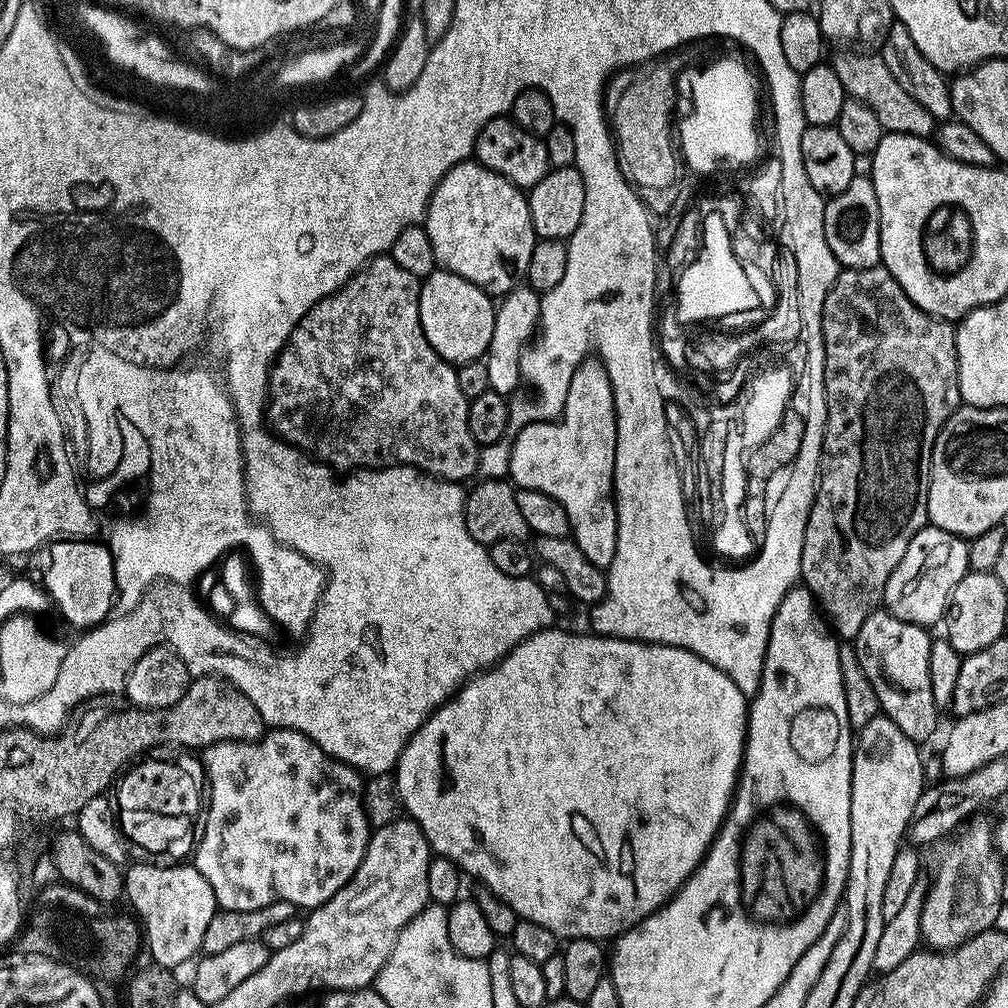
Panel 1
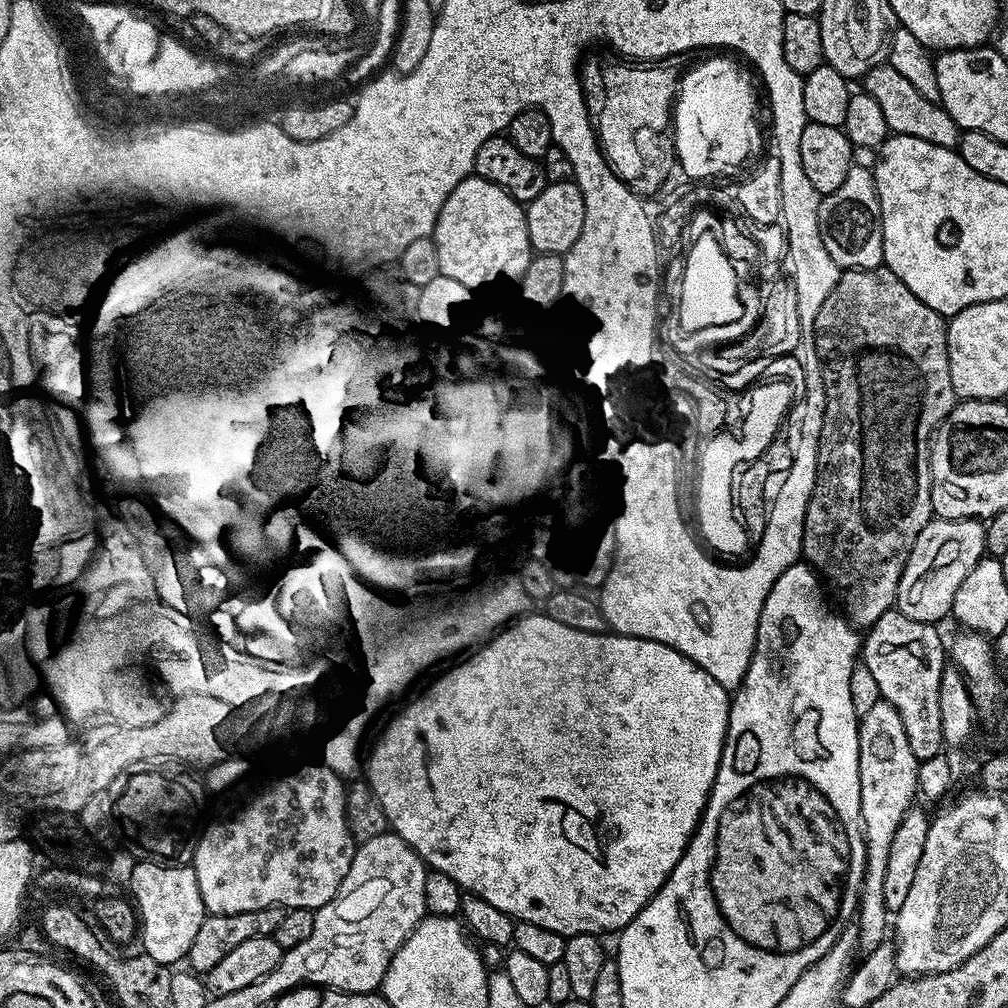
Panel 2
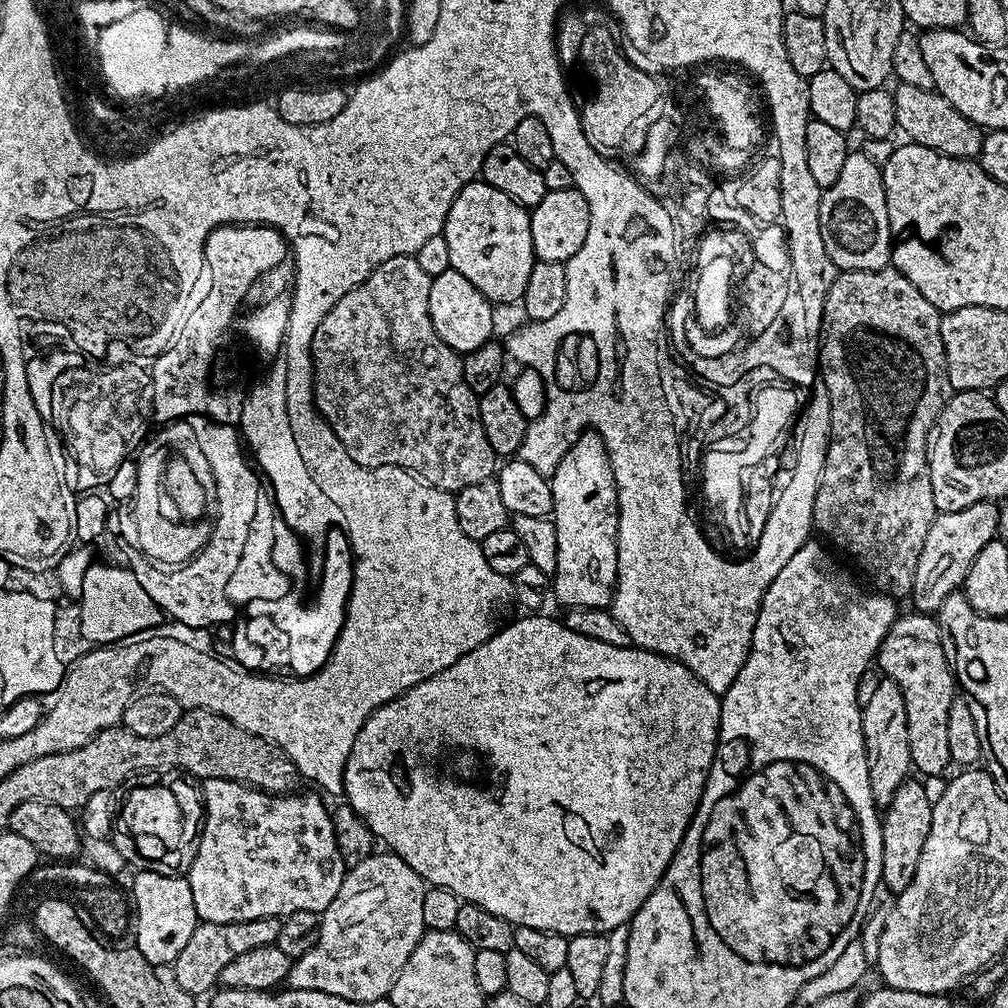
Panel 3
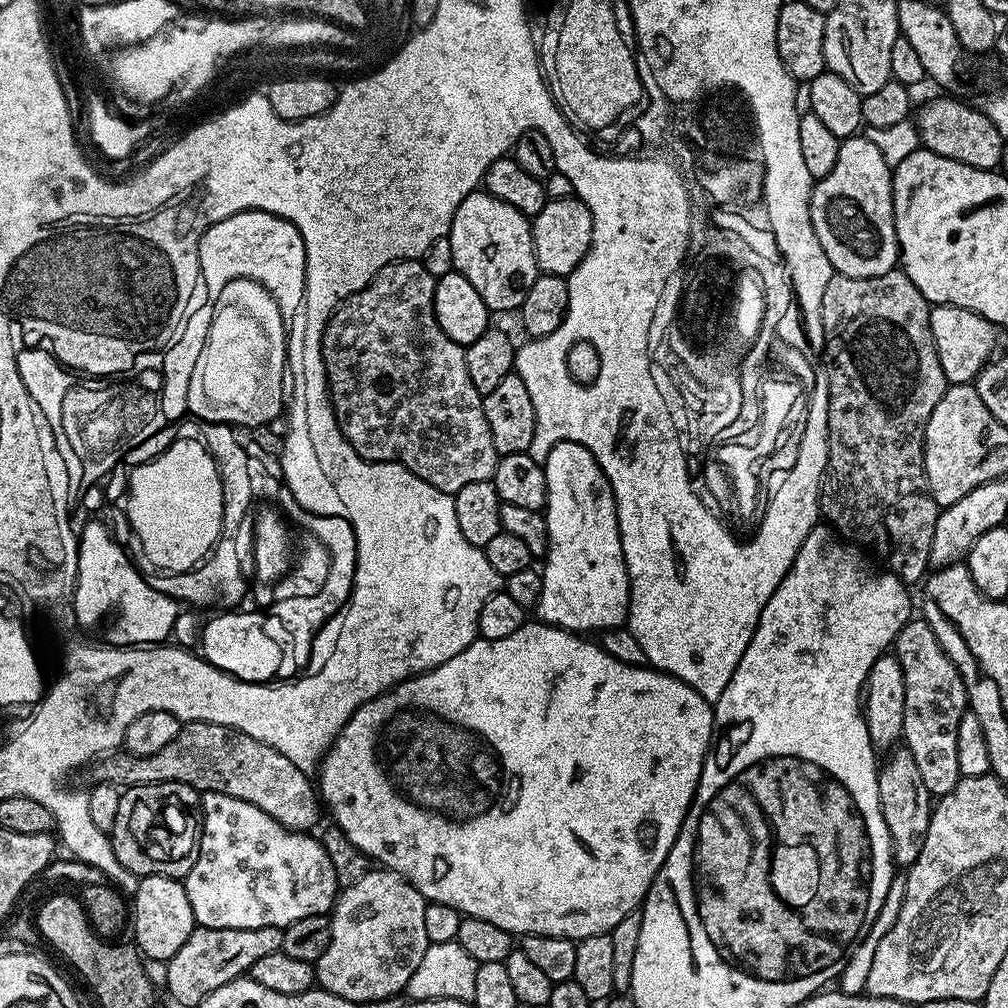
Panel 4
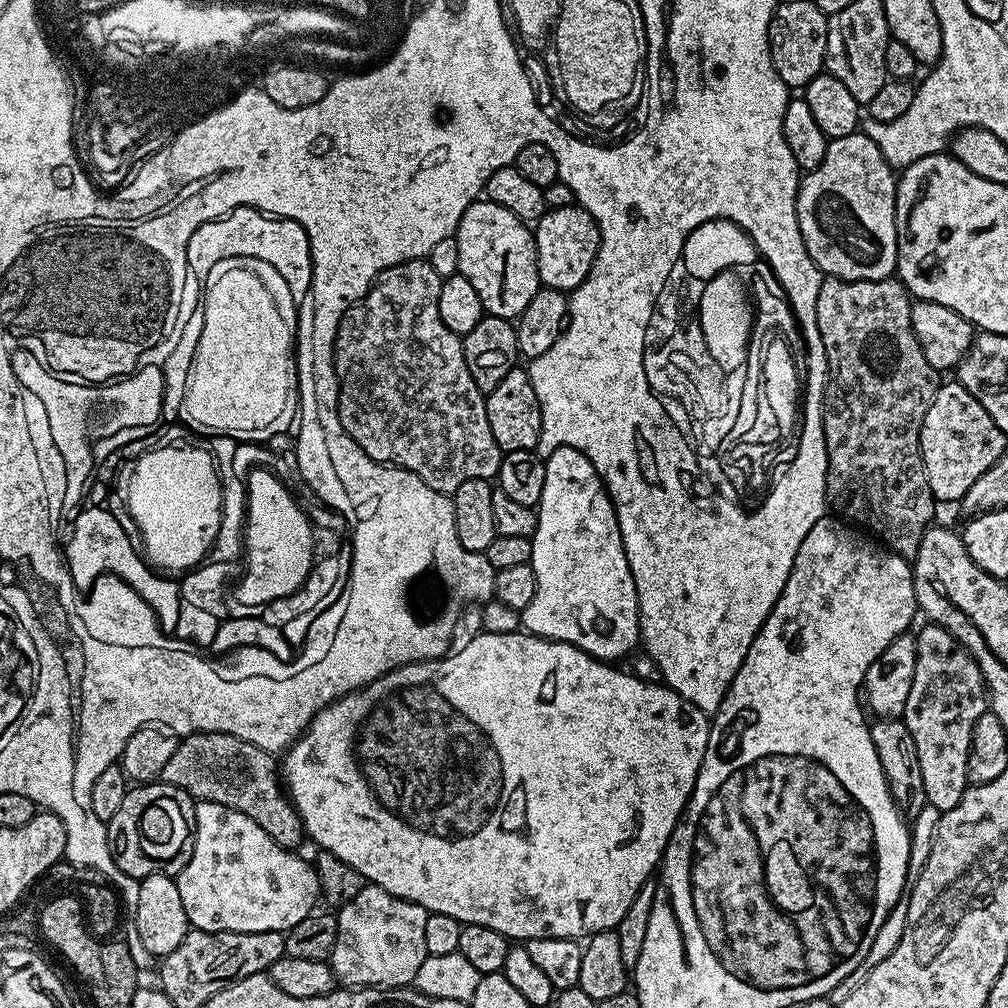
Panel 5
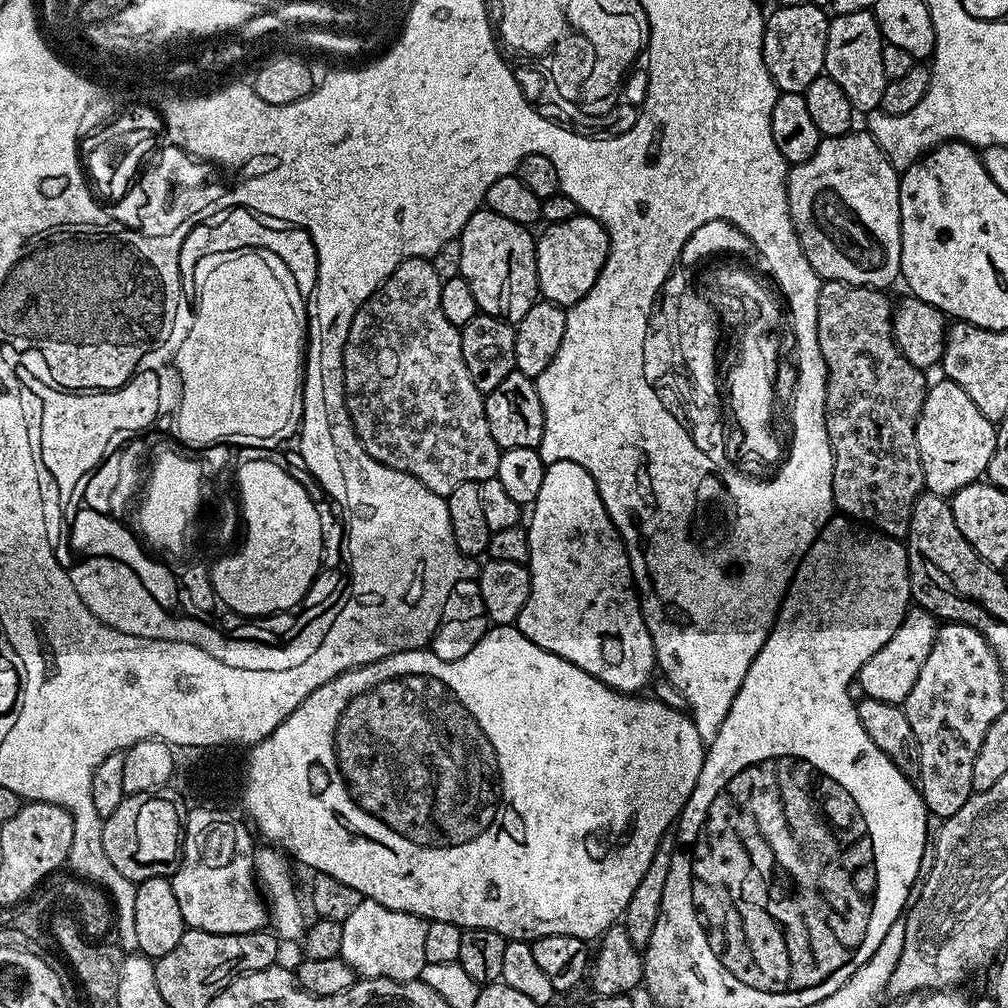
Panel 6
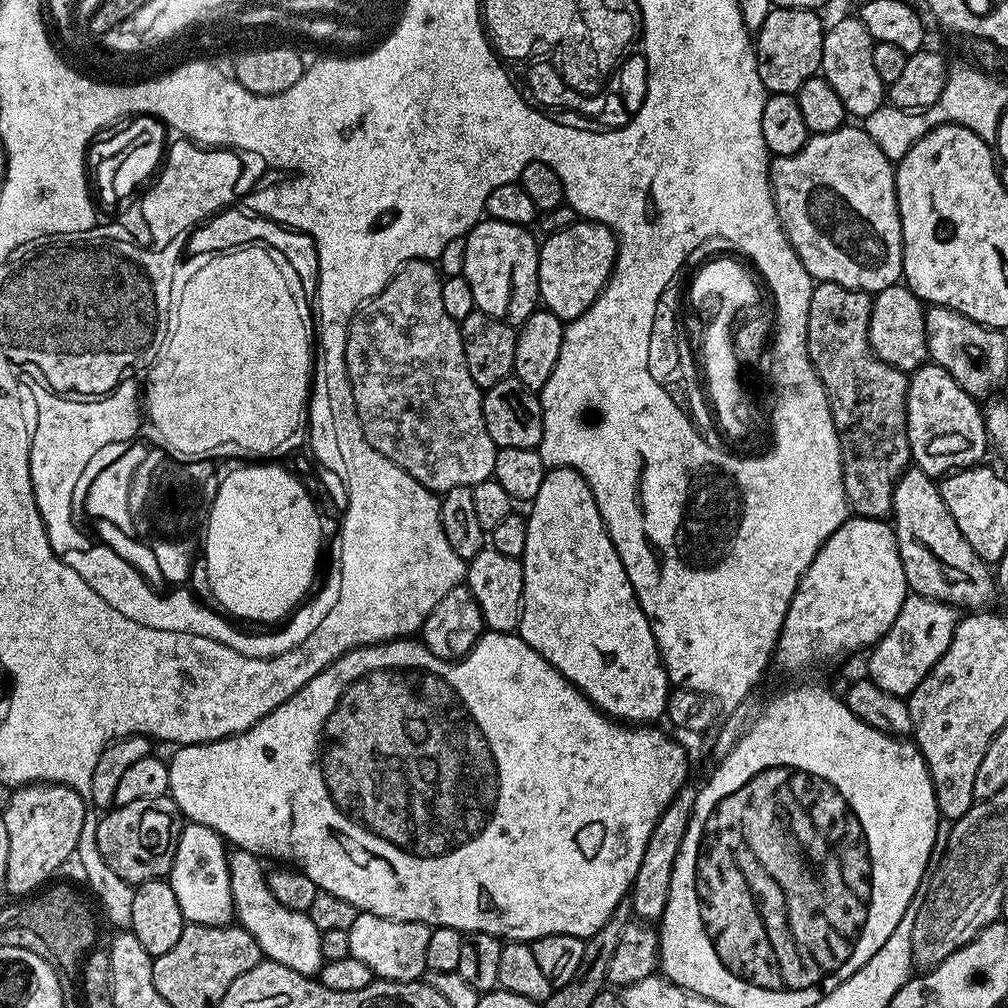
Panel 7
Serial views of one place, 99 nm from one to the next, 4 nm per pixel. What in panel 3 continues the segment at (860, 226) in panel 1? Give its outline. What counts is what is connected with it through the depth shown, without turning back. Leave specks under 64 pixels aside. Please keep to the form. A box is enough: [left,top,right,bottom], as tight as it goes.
[820,150,893,270]

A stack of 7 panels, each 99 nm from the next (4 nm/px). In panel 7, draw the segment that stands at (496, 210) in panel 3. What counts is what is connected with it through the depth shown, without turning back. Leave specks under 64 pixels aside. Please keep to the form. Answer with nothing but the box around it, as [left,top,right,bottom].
[462,218,541,326]

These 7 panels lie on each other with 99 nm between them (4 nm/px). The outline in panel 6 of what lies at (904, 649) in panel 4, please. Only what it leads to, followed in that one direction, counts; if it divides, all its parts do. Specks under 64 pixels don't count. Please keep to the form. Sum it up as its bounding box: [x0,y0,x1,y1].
[902,622,1006,818]

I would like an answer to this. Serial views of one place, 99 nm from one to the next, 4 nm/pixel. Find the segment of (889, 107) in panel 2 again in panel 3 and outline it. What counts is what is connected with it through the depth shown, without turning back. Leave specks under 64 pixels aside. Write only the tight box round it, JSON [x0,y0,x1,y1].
[892,83,984,159]

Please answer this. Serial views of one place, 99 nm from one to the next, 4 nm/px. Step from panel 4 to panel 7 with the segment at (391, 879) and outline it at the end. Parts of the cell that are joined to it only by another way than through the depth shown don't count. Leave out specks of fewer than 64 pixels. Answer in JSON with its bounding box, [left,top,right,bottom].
[348,912,432,982]

